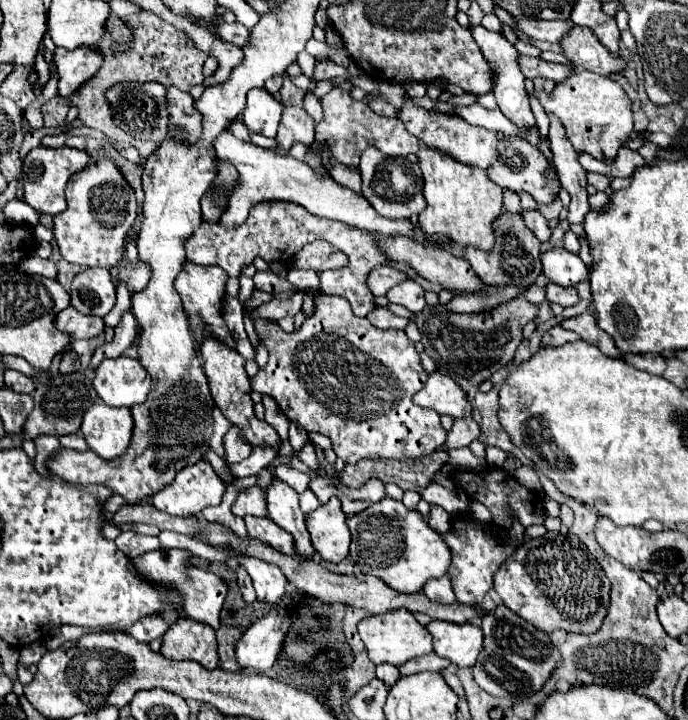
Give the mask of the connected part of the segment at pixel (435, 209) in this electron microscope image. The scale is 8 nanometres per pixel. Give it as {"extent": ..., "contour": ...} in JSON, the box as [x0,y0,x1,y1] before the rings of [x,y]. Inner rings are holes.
{"extent":[419,149,503,253],"contour":[[[419,149],[419,165],[425,179],[425,201],[427,207],[419,213],[419,225],[425,235],[445,235],[447,243],[437,243],[439,247],[463,249],[475,247],[489,253],[495,245],[493,223],[503,211],[503,189],[495,185],[481,169],[463,165],[439,153],[437,149]]]}

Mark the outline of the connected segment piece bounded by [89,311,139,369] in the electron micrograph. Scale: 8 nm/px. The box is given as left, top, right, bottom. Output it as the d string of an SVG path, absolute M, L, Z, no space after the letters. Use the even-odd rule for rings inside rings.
M127 311L123 315L123 319L119 321L119 325L115 327L115 339L113 339L113 343L107 343L107 345L103 345L103 349L97 349L89 367L95 369L103 359L107 359L107 357L119 357L137 339L137 329L139 327L135 325L133 313Z

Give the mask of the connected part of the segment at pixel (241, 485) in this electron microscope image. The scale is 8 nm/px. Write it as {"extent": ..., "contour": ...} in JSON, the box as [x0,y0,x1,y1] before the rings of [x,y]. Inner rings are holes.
{"extent":[201,475,259,537],"contour":[[[257,475],[237,479],[233,485],[229,485],[229,487],[225,489],[221,503],[219,503],[217,507],[207,507],[207,509],[203,509],[201,515],[203,515],[209,523],[221,523],[221,525],[225,525],[227,529],[231,529],[235,535],[247,537],[247,533],[245,533],[245,523],[243,523],[241,517],[235,517],[235,515],[231,513],[231,505],[233,505],[233,501],[235,501],[235,497],[237,497],[239,491],[243,491],[245,487],[253,487],[253,485],[257,485],[257,483],[259,483],[259,477],[257,477]]]}

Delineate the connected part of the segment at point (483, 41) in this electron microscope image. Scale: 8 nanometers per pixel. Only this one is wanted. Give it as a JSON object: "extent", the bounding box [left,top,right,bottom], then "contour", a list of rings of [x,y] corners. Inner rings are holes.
{"extent":[471,27,537,131],"contour":[[[471,27],[471,33],[473,33],[473,39],[477,41],[477,45],[481,47],[481,53],[483,57],[487,59],[489,67],[491,67],[491,73],[493,73],[493,95],[497,99],[497,107],[505,113],[505,117],[515,123],[519,129],[523,131],[529,131],[537,121],[535,121],[535,115],[529,107],[529,95],[527,95],[527,89],[525,89],[525,77],[523,73],[519,71],[519,53],[515,51],[515,47],[505,41],[505,37],[501,33],[493,33],[493,31],[487,31],[485,27]]]}

